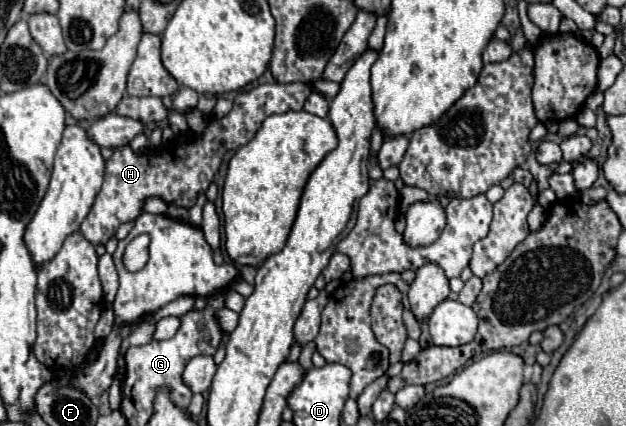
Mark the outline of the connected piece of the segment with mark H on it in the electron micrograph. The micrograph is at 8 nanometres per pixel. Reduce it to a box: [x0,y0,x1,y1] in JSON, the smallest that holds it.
[80,82,312,244]

